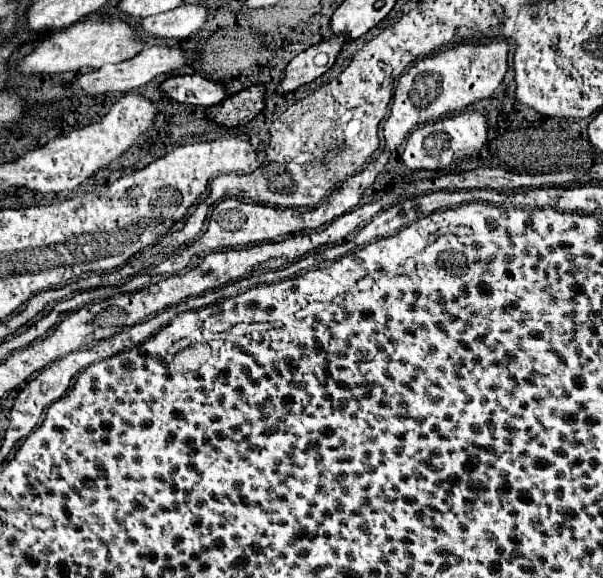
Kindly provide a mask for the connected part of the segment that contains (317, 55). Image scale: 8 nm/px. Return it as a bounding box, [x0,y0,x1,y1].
[277,36,345,92]

